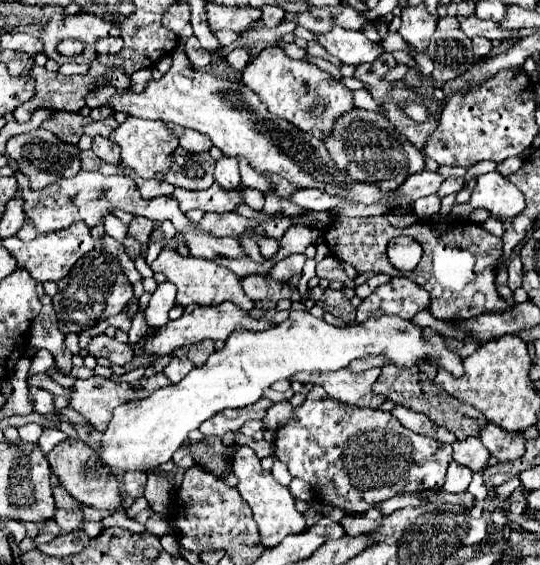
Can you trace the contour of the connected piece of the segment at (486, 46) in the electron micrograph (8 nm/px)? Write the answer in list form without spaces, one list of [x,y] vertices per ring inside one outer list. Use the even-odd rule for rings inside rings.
[[[477,36],[477,38],[471,38],[473,40],[473,54],[477,56],[477,58],[481,58],[481,56],[487,56],[489,52],[491,52],[491,40],[487,40],[487,38],[481,38],[481,36]]]

